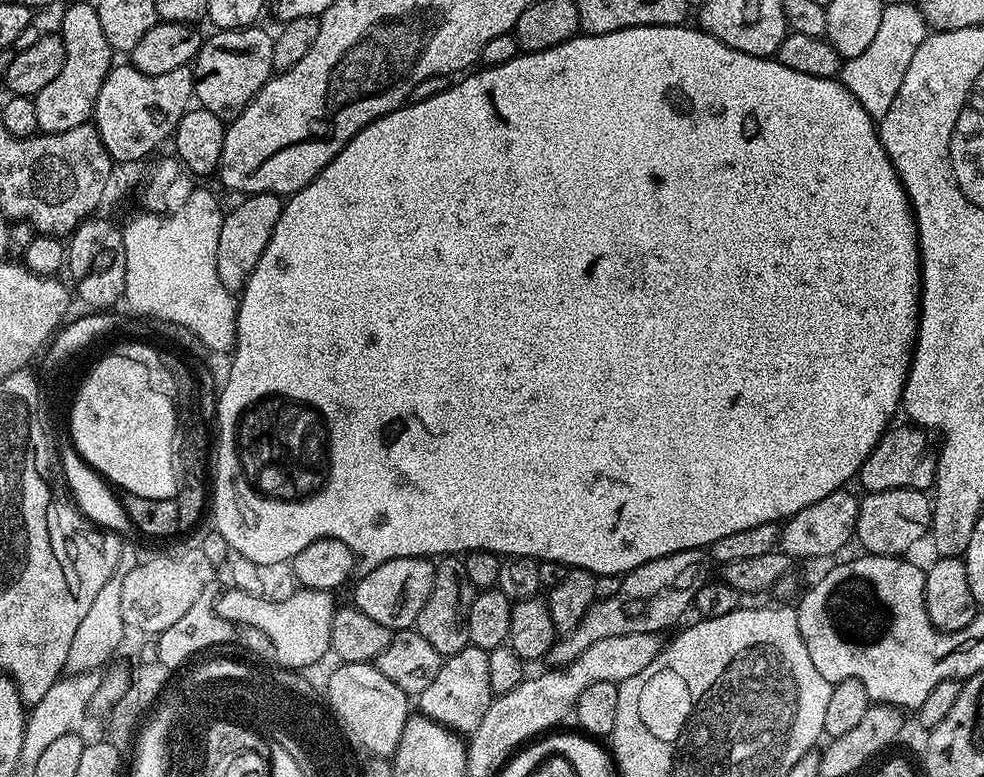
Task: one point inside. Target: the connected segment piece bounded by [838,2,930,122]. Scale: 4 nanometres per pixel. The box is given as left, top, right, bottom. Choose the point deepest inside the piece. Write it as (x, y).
(874, 77)

